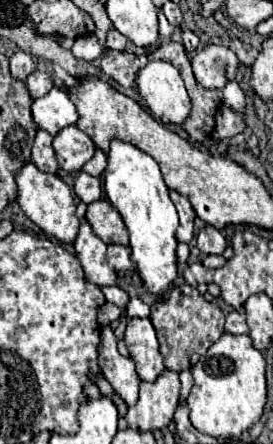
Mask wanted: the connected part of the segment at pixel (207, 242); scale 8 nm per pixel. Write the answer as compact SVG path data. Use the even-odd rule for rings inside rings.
M205 226L205 228L199 232L199 236L197 236L197 246L199 246L199 250L205 252L205 254L217 254L217 256L219 256L219 254L225 252L227 242L225 242L223 234L221 234L217 228Z

